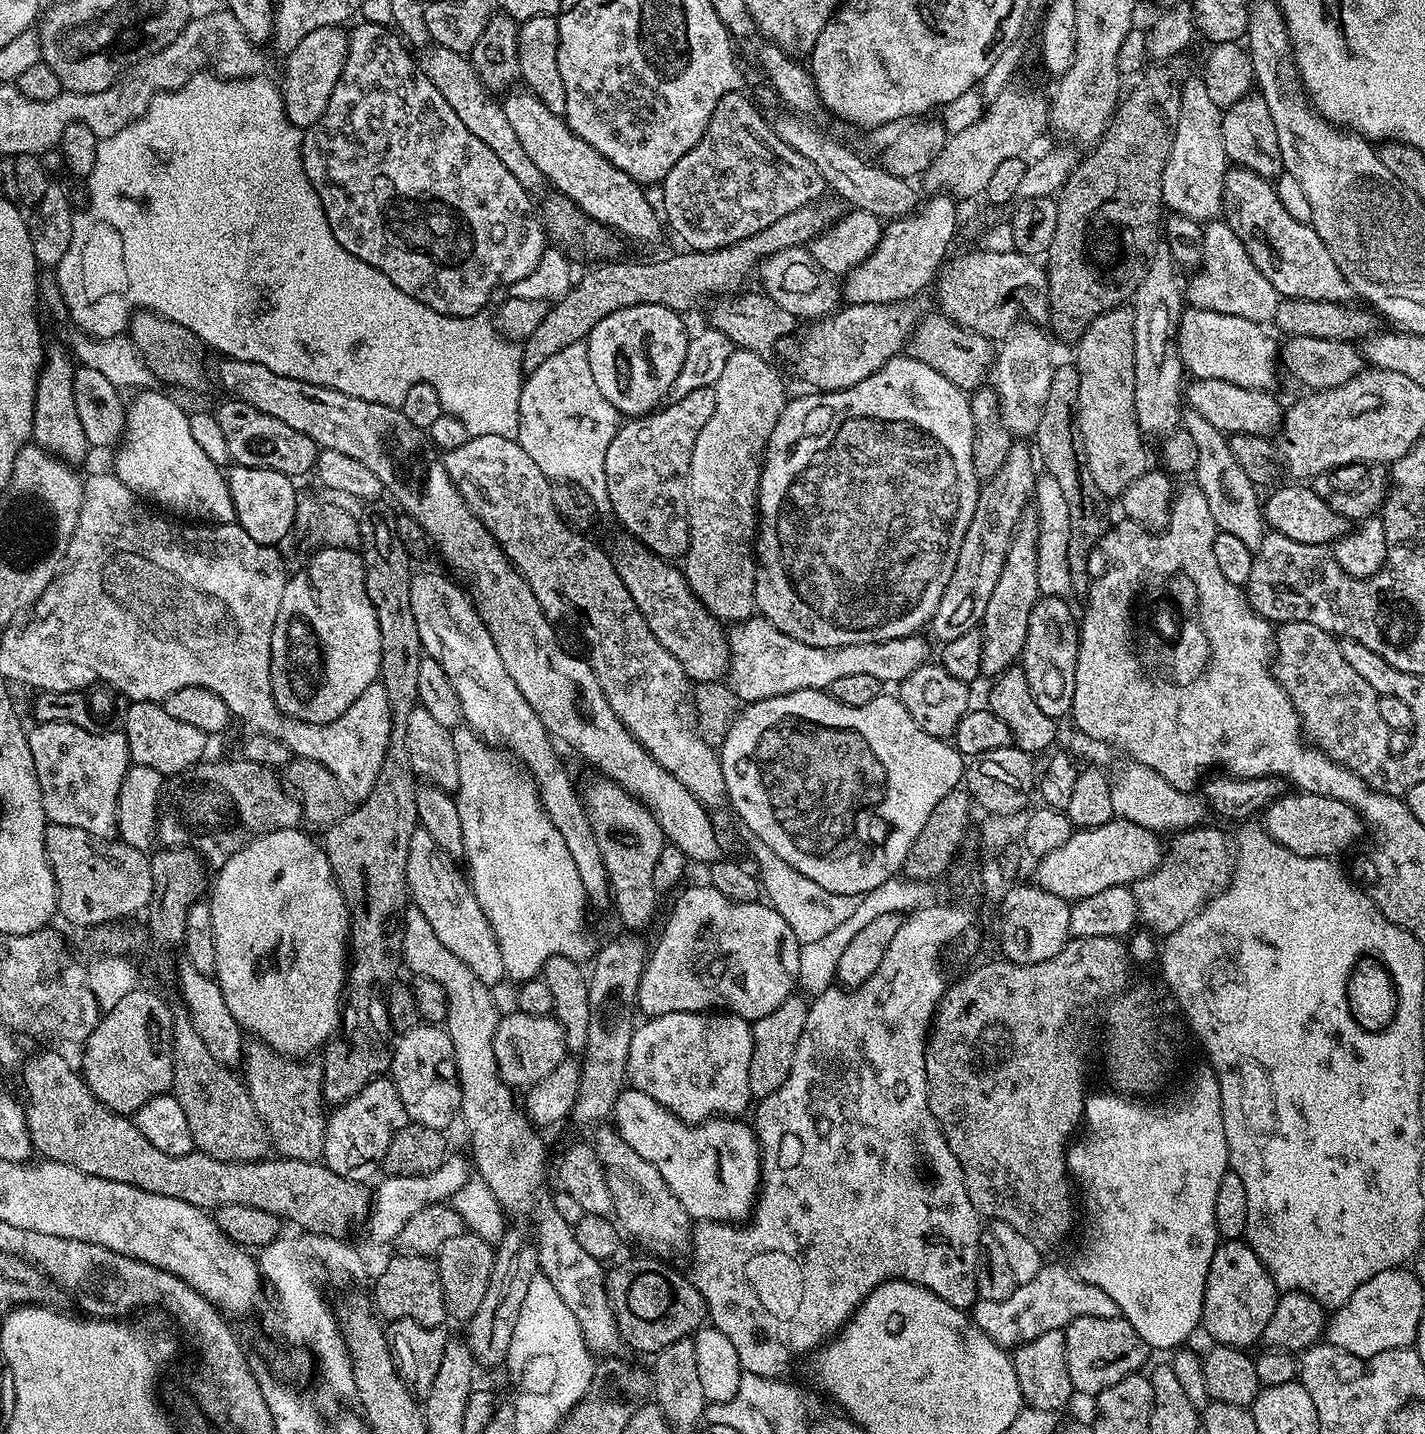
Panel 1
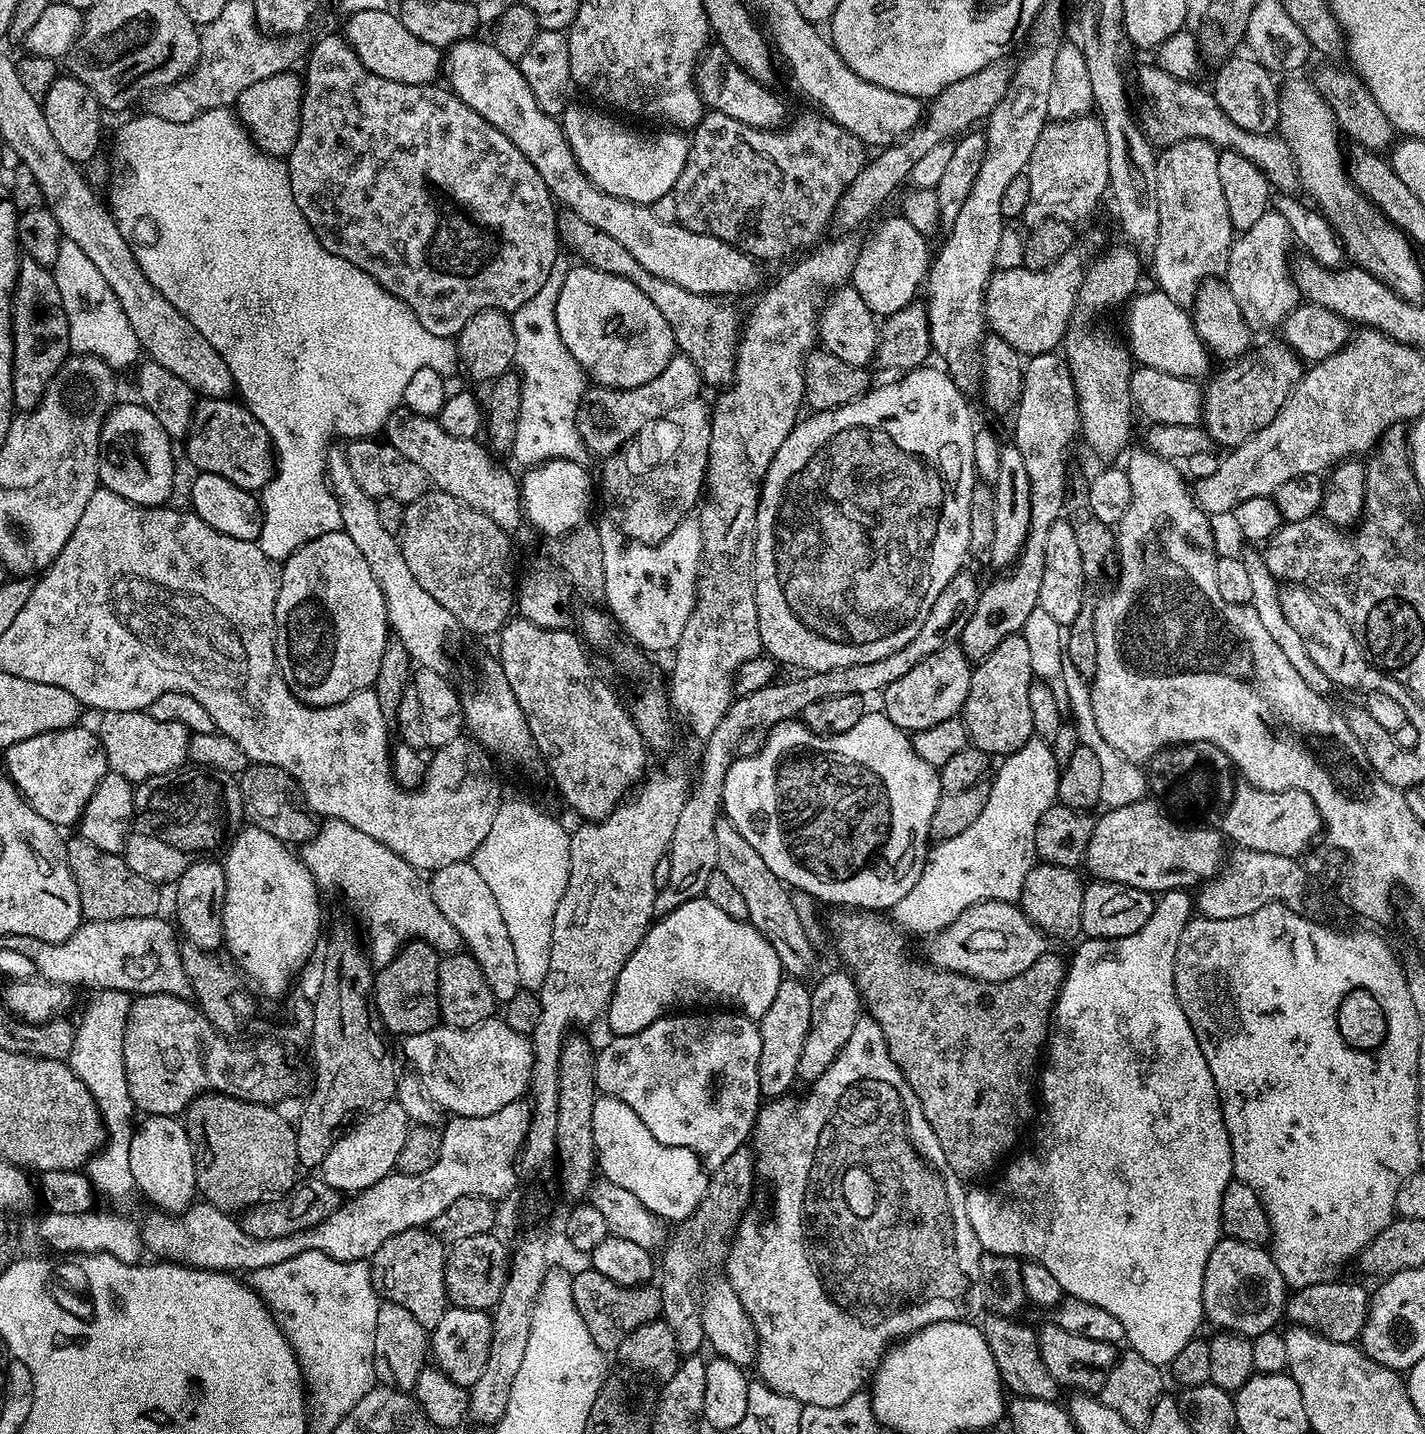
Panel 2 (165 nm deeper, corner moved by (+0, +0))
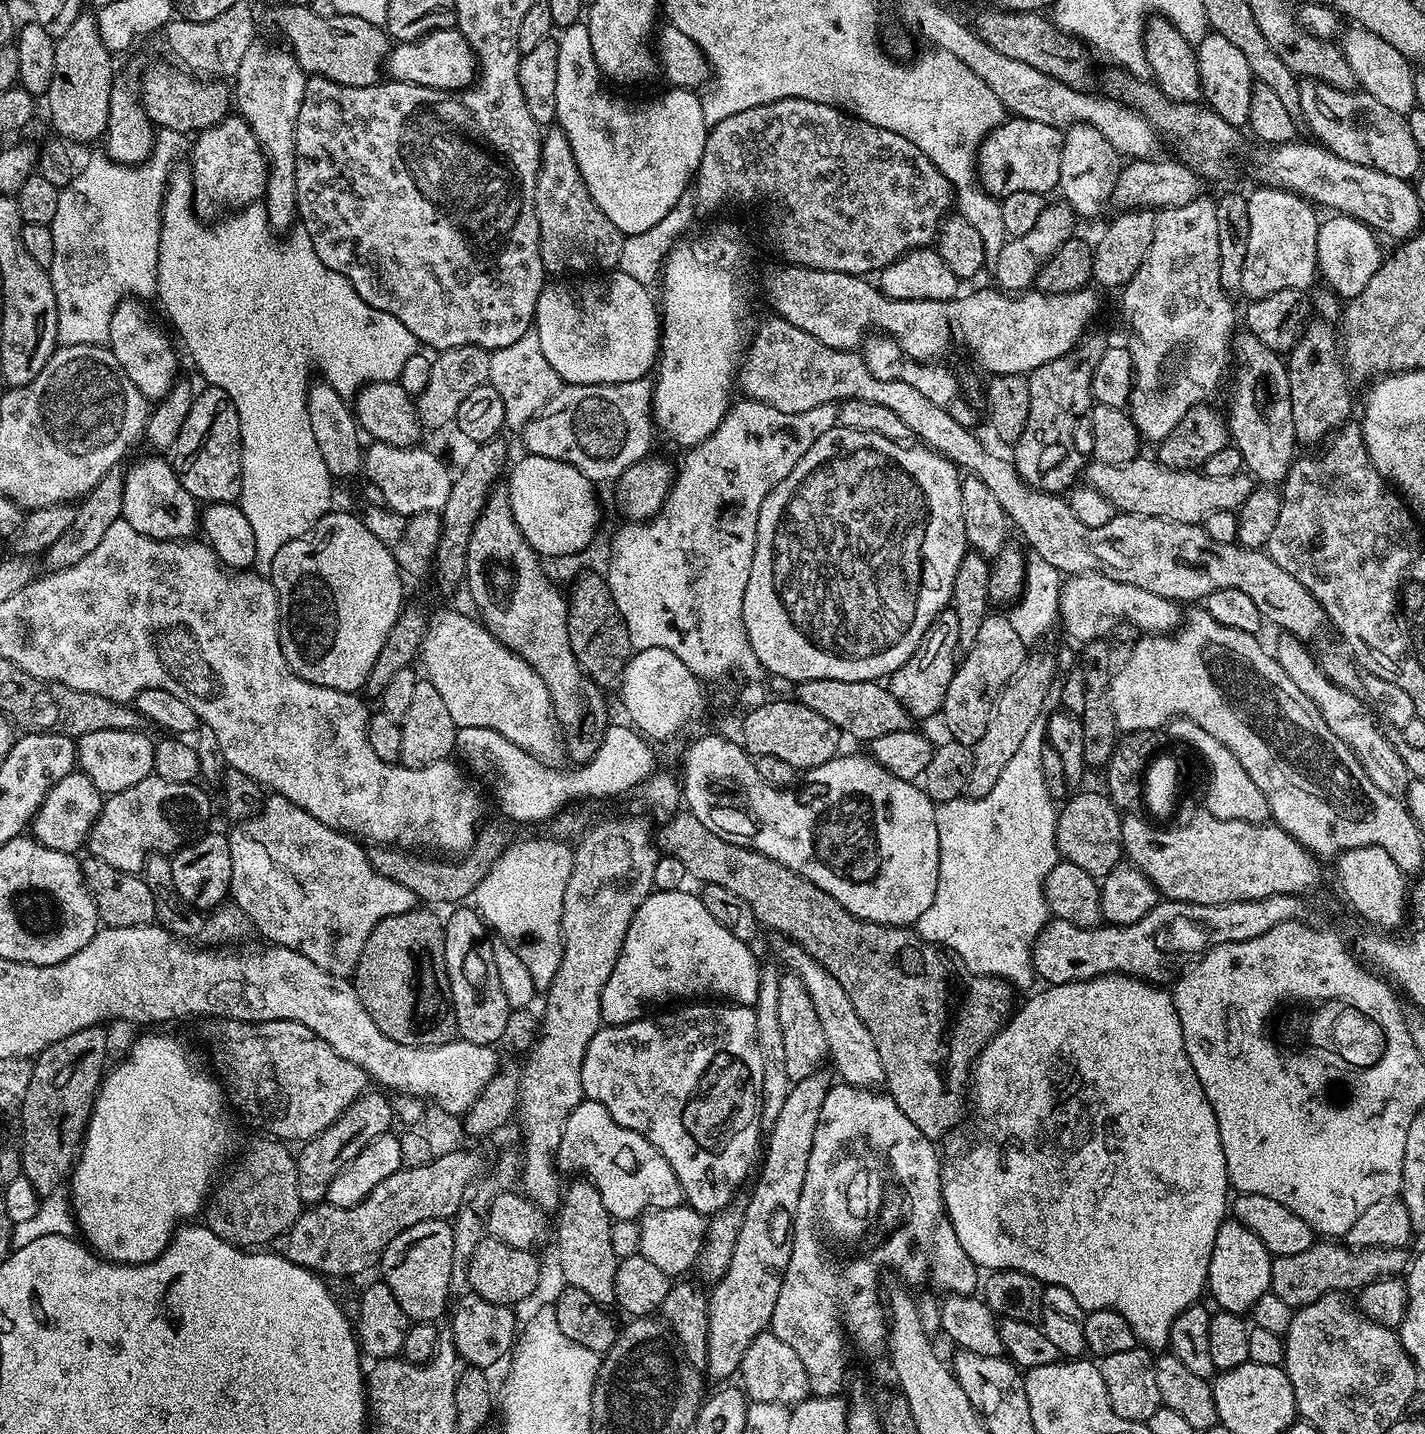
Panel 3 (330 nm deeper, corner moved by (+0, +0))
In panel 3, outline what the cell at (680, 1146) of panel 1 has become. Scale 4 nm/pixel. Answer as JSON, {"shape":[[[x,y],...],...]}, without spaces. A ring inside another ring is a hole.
{"shape":[[[581,1100],[566,1118],[562,1142],[555,1153],[557,1169],[564,1174],[580,1171],[576,1173],[591,1180],[602,1198],[602,1206],[616,1220],[636,1220],[654,1208],[679,1208],[684,1200],[682,1186],[660,1151],[642,1134],[618,1126],[606,1106],[593,1100]]]}

